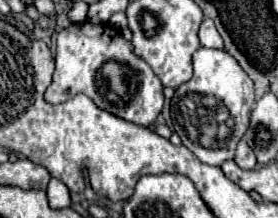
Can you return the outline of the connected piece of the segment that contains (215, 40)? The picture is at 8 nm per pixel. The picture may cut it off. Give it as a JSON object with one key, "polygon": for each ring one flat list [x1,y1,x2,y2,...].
{"polygon":[[203,19,201,27,199,27,199,39,203,47,215,47,221,49,223,47,223,39,215,29,215,23,211,19]]}

